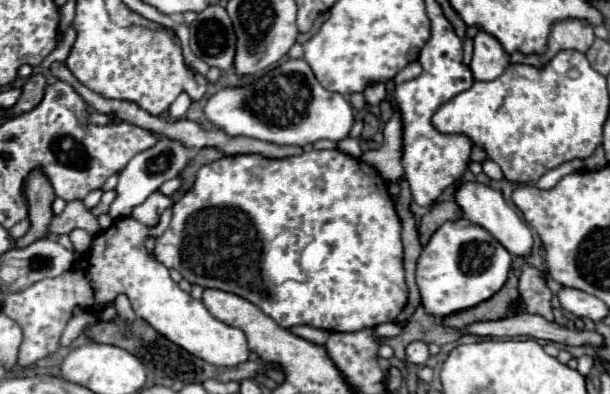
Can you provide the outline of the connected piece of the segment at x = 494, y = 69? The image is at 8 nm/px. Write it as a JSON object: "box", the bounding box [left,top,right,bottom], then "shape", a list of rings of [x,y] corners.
{"box":[470,32,510,80],"shape":[[[478,32],[474,38],[474,58],[470,62],[474,80],[496,80],[508,64],[510,54],[502,48],[502,44],[492,34]]]}

